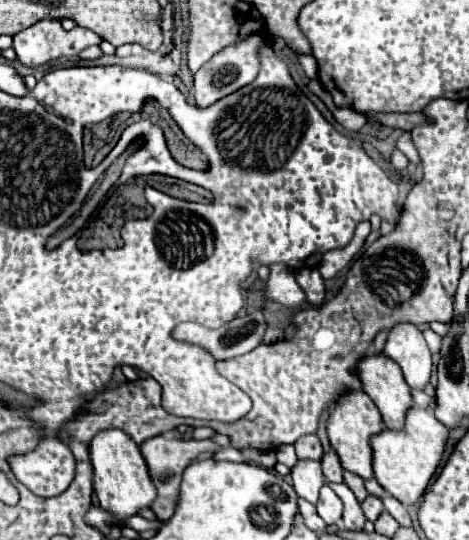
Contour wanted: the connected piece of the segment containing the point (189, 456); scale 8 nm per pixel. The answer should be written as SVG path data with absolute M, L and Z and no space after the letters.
M156 436L140 444L140 452L148 464L150 476L158 488L158 498L150 506L158 520L168 520L176 506L178 506L178 494L180 494L180 482L182 482L182 472L184 468L200 454L200 452L218 452L220 446L214 440L182 440L182 438L166 438L166 436Z

